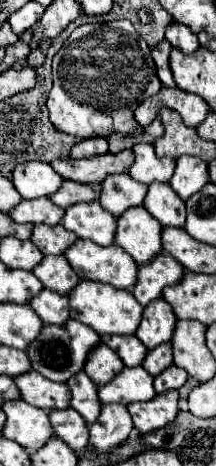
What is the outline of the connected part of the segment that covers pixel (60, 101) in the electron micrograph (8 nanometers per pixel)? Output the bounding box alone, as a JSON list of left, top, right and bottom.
[47,19,177,139]

